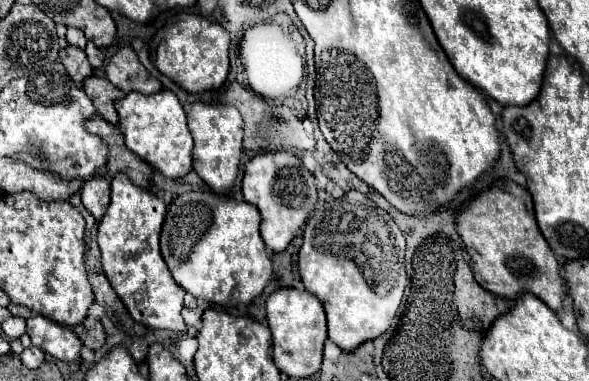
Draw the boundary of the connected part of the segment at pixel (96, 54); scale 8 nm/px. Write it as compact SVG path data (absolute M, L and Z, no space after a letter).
M88 42L88 46L86 46L86 56L88 56L88 60L90 60L90 64L92 64L94 68L100 68L102 62L104 62L104 54L102 54L102 50L96 48L92 42Z

